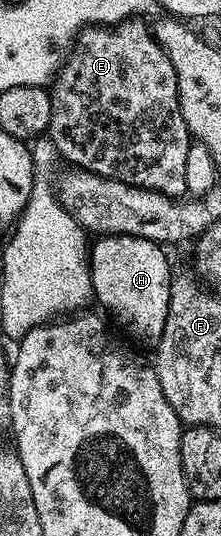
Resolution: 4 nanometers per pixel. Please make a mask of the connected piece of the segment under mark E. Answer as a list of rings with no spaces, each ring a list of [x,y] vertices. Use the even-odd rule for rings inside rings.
[[[129,20],[127,22],[118,22],[115,26],[94,26],[84,30],[77,36],[76,41],[68,55],[67,62],[60,67],[60,73],[51,83],[50,93],[52,95],[52,115],[46,134],[51,138],[52,143],[59,151],[61,159],[73,167],[88,170],[91,174],[106,176],[114,180],[122,180],[131,186],[141,186],[147,190],[157,190],[171,198],[181,199],[188,194],[186,188],[186,152],[190,145],[190,135],[188,125],[180,111],[180,97],[178,96],[178,84],[176,83],[176,73],[174,64],[166,56],[166,52],[156,39],[152,37],[152,31],[147,25]]]

